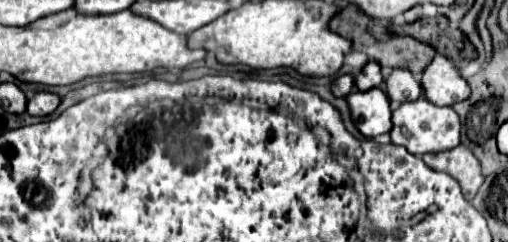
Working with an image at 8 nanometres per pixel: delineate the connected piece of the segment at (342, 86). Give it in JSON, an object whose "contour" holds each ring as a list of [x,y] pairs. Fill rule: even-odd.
{"contour":[[[340,75],[334,83],[332,83],[332,93],[336,97],[348,95],[354,89],[354,75]]]}

